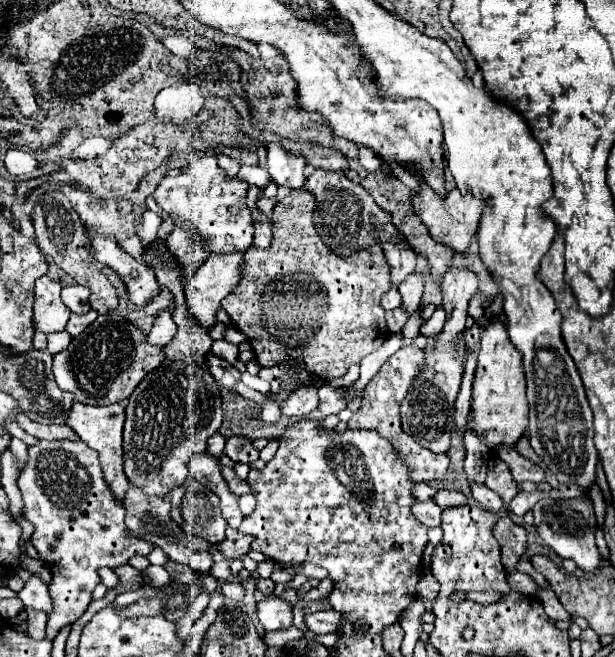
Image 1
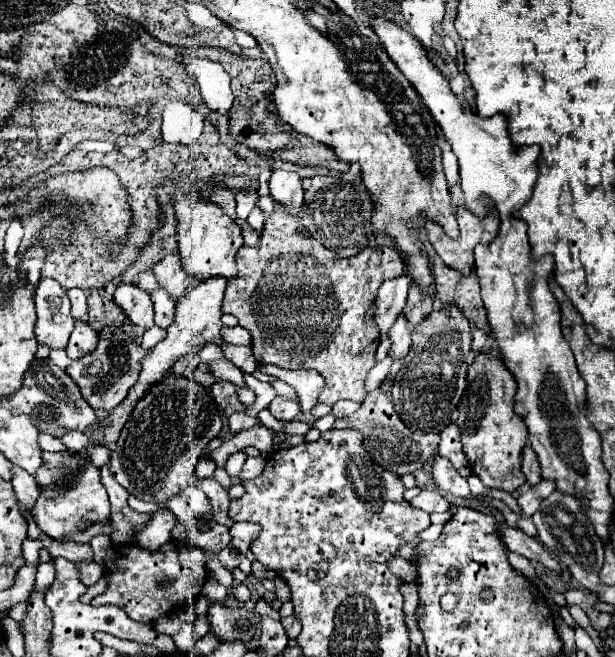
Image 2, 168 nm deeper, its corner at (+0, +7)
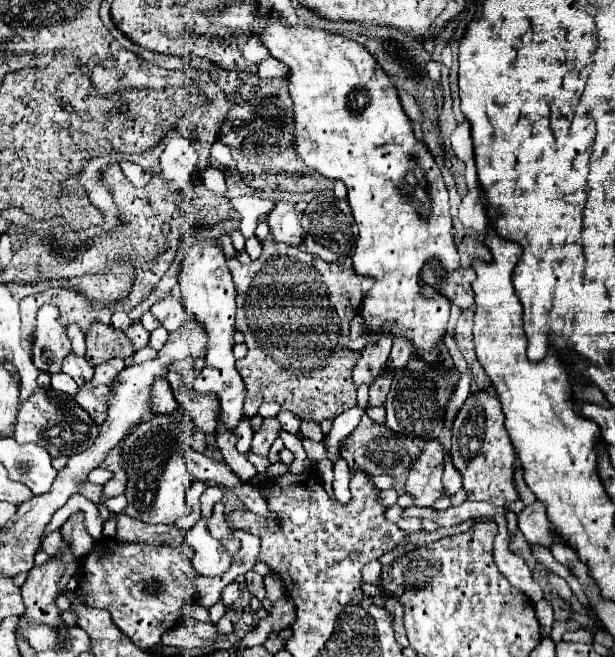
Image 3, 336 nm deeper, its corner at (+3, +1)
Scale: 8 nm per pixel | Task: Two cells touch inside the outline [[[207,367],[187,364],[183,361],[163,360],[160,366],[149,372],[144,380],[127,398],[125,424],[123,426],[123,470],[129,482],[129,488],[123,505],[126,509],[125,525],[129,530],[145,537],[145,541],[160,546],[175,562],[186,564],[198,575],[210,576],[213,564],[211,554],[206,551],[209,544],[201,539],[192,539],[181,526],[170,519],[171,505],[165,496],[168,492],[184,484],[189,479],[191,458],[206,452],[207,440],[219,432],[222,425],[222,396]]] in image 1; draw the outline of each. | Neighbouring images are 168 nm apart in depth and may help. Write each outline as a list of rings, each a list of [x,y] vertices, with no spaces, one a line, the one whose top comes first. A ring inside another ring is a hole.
[[[163,360],[160,366],[149,372],[127,398],[125,424],[123,426],[123,470],[129,485],[138,487],[145,496],[165,497],[168,492],[189,479],[191,458],[206,452],[207,440],[219,432],[222,425],[222,396],[207,367],[187,364],[183,361]]]
[[[129,485],[125,502],[126,509],[125,525],[129,530],[145,537],[145,541],[160,546],[164,552],[175,562],[186,564],[192,568],[198,575],[210,576],[210,568],[213,564],[211,554],[206,551],[209,544],[201,539],[192,539],[186,535],[181,526],[170,519],[171,505],[167,503],[165,497],[145,496],[138,487]]]

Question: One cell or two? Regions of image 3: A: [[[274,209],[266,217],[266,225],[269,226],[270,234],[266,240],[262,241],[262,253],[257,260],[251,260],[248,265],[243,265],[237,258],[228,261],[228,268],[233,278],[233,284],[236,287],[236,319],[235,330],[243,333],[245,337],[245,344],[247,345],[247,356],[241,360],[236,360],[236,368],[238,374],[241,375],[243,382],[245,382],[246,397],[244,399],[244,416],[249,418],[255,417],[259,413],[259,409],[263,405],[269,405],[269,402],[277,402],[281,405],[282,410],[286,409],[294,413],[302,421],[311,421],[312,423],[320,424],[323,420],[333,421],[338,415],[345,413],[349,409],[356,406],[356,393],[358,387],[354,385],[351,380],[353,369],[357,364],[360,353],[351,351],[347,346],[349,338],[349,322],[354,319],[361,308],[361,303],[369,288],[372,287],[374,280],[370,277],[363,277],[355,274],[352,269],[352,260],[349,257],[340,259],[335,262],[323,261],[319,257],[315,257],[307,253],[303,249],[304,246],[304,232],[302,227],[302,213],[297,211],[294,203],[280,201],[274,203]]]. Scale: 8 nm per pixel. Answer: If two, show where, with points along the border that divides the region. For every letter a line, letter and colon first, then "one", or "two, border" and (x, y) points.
A: two, border (270, 238), (286, 244), (302, 249)

